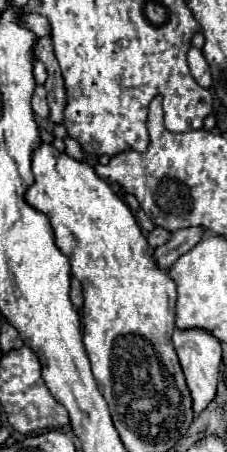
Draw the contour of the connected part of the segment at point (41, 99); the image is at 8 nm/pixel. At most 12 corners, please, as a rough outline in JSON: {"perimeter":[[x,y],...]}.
{"perimeter":[[41,84],[33,92],[33,112],[49,116],[47,92]]}

